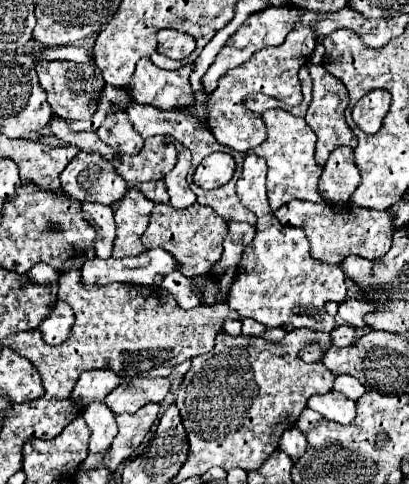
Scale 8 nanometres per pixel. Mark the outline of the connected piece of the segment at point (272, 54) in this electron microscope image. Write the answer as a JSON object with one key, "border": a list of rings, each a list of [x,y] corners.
{"border":[[[295,23],[293,31],[287,35],[283,45],[265,47],[265,49],[253,53],[247,63],[227,71],[219,79],[219,87],[209,95],[209,101],[207,101],[207,111],[209,111],[207,125],[221,145],[227,145],[235,151],[249,151],[249,149],[261,145],[267,138],[262,116],[257,113],[249,113],[249,109],[243,105],[245,95],[259,91],[265,95],[273,95],[275,99],[283,101],[287,107],[295,107],[303,101],[297,71],[309,63],[309,57],[315,49],[315,39],[317,39],[317,35],[313,31],[313,25],[305,27],[301,23]]]}

